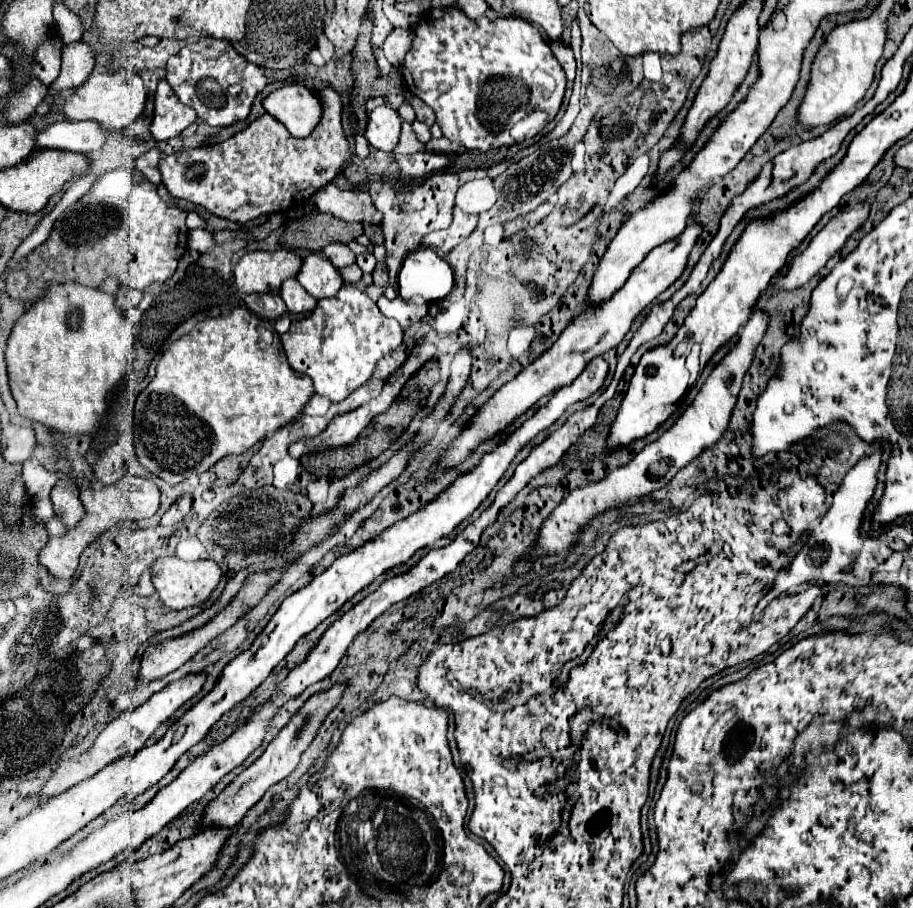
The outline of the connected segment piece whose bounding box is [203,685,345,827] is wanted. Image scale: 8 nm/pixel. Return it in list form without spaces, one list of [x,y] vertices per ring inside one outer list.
[[[335,685],[333,689],[325,691],[325,693],[319,693],[319,695],[313,695],[295,715],[293,719],[289,721],[289,725],[285,725],[279,735],[269,743],[269,747],[265,749],[265,753],[249,767],[245,769],[237,779],[233,779],[227,789],[207,805],[205,809],[205,819],[203,819],[203,827],[233,827],[237,825],[245,813],[263,797],[263,793],[275,785],[277,781],[285,779],[299,763],[299,757],[301,753],[311,745],[317,729],[321,727],[325,715],[337,705],[337,701],[341,699],[345,691],[345,685]]]

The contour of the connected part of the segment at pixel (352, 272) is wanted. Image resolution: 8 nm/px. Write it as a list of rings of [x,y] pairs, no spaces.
[[[351,265],[351,267],[345,267],[343,271],[341,271],[341,277],[343,277],[343,281],[345,283],[359,283],[361,281],[361,269],[357,267],[357,265]]]

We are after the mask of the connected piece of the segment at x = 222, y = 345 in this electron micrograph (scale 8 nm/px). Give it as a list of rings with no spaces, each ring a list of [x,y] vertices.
[[[239,307],[229,315],[211,317],[191,333],[177,339],[161,357],[155,379],[137,397],[133,441],[141,465],[169,485],[185,481],[191,473],[201,475],[227,455],[241,455],[259,443],[269,431],[277,431],[301,417],[305,405],[315,395],[311,377],[295,373],[281,347],[273,321],[259,319]]]

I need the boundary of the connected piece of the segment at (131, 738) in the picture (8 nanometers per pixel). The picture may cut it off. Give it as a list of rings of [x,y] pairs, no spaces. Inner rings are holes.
[[[207,671],[185,675],[183,679],[173,681],[173,683],[169,683],[167,687],[163,687],[163,689],[161,689],[159,693],[155,693],[145,705],[141,705],[141,707],[137,707],[137,709],[133,709],[133,711],[121,713],[117,719],[109,721],[109,723],[105,725],[105,729],[99,733],[99,737],[95,739],[93,747],[91,747],[85,755],[73,757],[73,759],[69,759],[69,761],[61,761],[59,769],[53,773],[53,777],[51,777],[51,779],[45,783],[45,787],[41,789],[41,795],[43,795],[43,797],[59,795],[59,793],[71,789],[73,785],[85,781],[87,777],[93,777],[99,769],[107,767],[109,763],[117,761],[119,757],[123,757],[123,755],[135,755],[135,753],[145,745],[145,741],[157,731],[157,727],[159,727],[161,723],[165,723],[181,705],[185,705],[191,697],[195,697],[195,695],[201,691],[205,679],[207,679]]]

